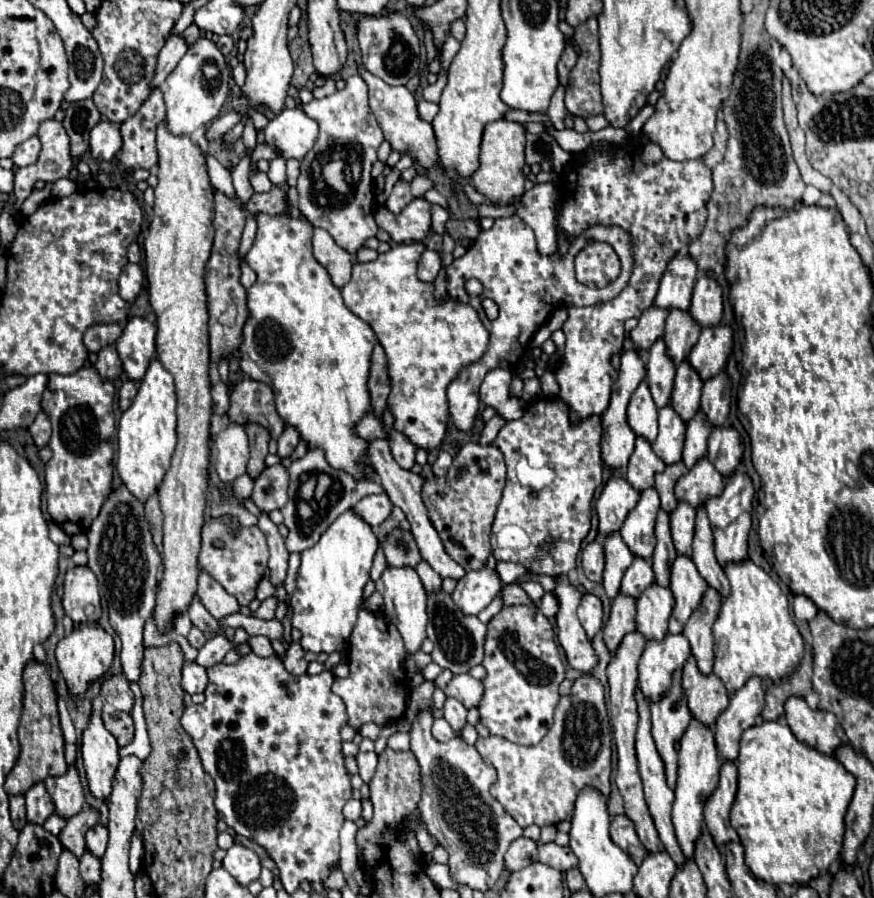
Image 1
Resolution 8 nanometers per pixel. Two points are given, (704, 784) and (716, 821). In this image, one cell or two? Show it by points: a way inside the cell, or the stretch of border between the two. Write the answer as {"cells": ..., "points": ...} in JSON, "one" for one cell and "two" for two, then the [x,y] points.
{"cells":"two","points":[[704,828],[703,807],[708,796],[714,792],[715,787],[718,785],[719,767],[722,765],[722,761]]}

